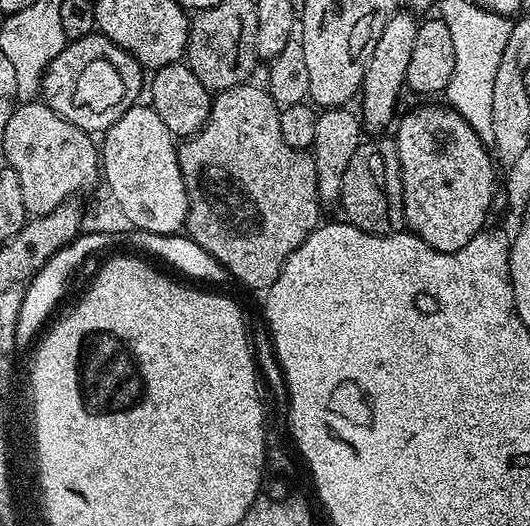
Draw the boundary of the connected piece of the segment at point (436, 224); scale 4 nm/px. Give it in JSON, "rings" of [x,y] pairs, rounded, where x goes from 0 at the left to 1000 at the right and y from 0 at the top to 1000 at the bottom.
{"rings":[[[834,200],[796,203],[777,215],[760,213],[758,232],[757,222],[749,232],[751,253],[742,255],[742,264],[755,302],[764,433],[800,462],[808,462],[808,470],[832,481],[851,481],[868,477],[868,470],[875,470],[875,462],[883,462],[883,454],[896,451],[919,426],[917,411],[928,405],[928,384],[936,373],[936,314],[928,304],[926,285],[898,257],[898,249],[883,241],[883,234],[858,207]]]}

